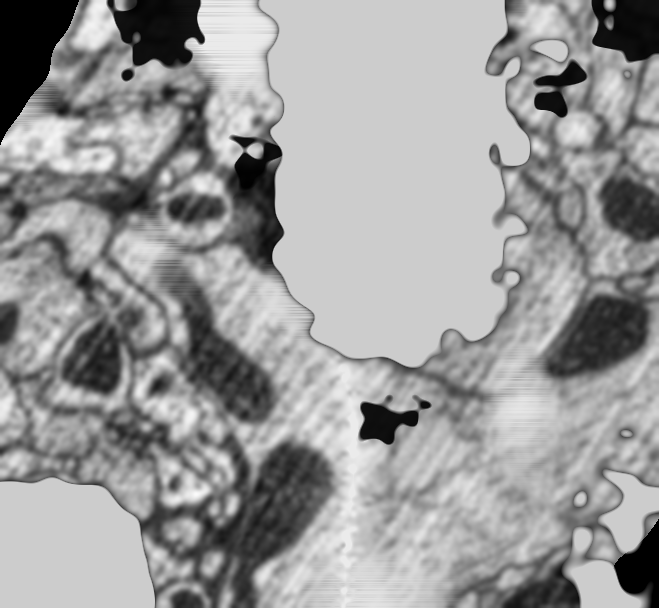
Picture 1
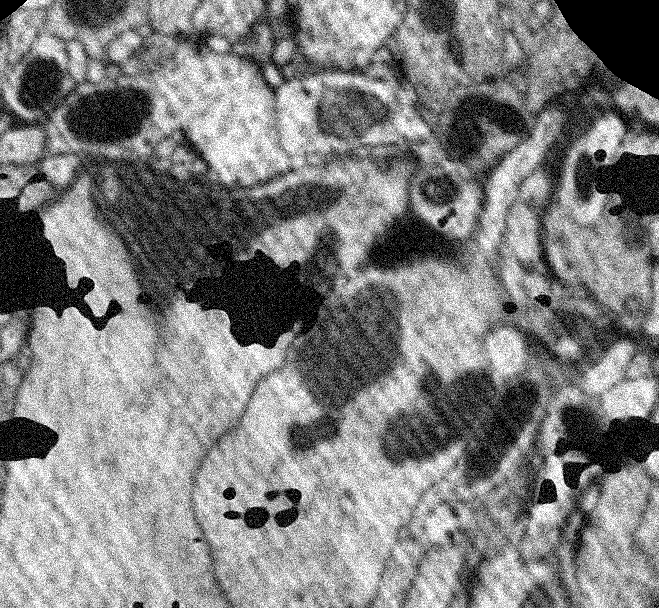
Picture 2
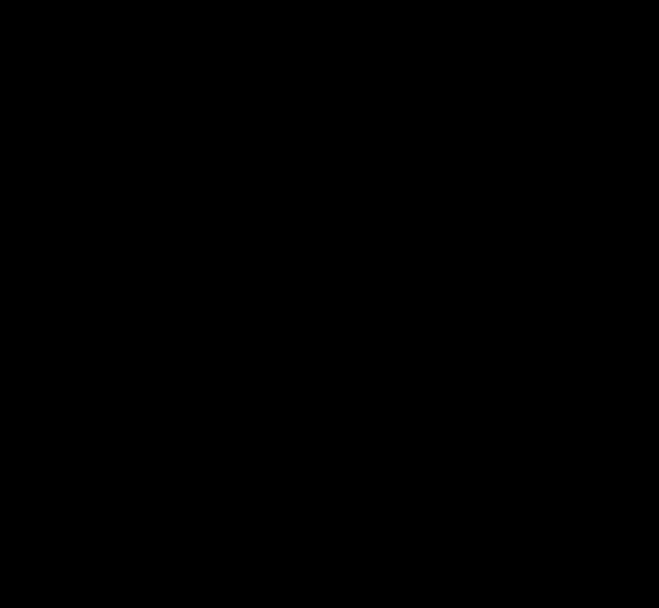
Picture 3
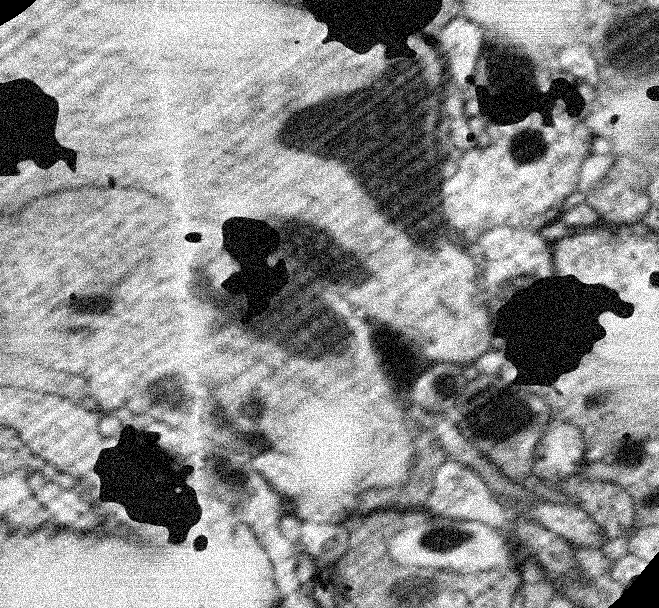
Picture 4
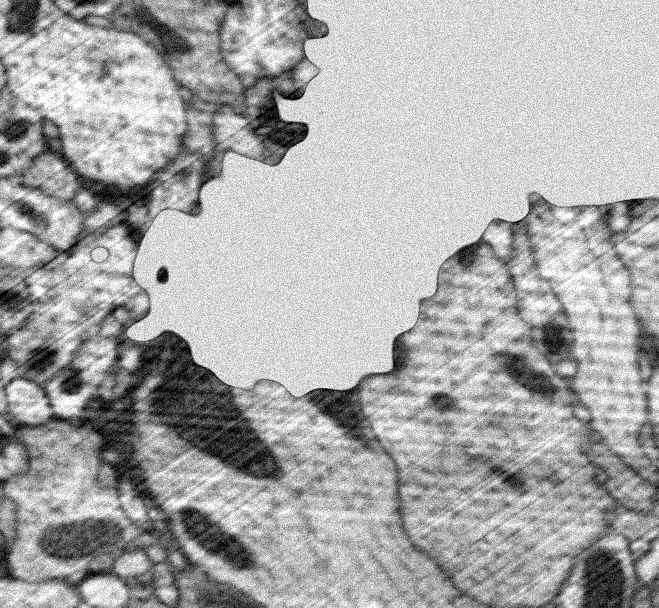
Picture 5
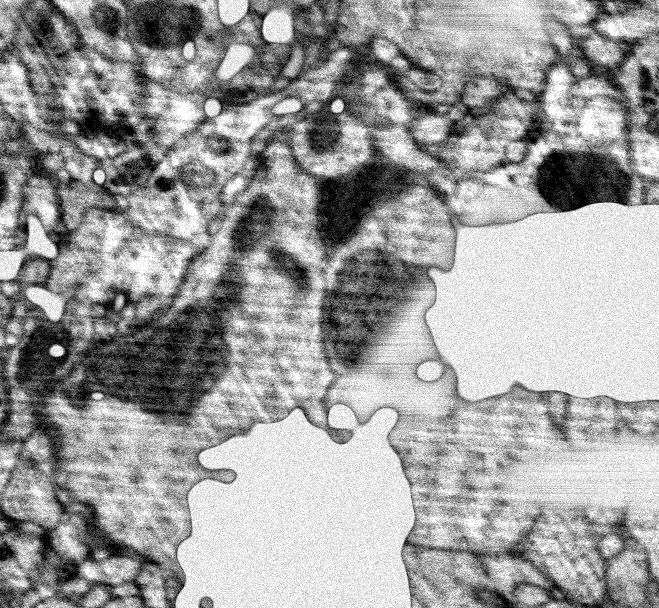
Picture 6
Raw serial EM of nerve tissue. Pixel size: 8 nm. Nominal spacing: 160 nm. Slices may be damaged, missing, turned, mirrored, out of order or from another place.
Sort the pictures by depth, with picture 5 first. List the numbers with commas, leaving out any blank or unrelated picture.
5, 4, 2, 6, 1

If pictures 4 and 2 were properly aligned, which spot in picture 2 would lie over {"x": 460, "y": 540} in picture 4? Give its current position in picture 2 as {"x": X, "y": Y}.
{"x": 581, "y": 181}

